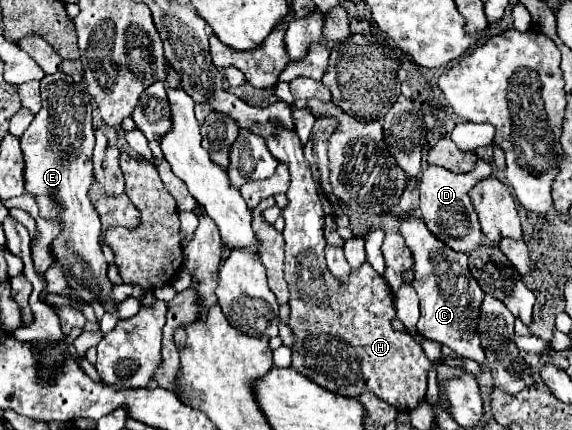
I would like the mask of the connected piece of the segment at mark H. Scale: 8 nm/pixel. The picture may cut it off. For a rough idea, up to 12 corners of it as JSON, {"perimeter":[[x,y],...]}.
{"perimeter":[[297,134],[265,144],[291,172],[283,236],[291,368],[399,412],[433,362],[393,330],[369,262],[343,290],[323,208]]}

